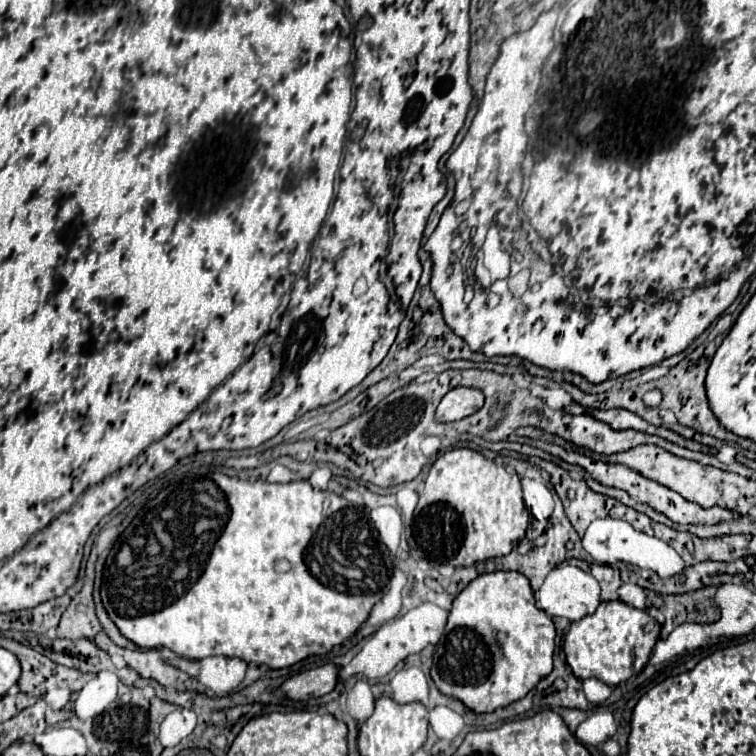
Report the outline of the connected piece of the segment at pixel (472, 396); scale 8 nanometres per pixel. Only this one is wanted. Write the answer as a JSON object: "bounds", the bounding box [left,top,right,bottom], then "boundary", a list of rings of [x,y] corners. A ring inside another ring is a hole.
{"bounds":[436,387,484,421],"boundary":[[[454,387],[448,391],[438,409],[436,409],[436,421],[458,421],[468,415],[474,415],[484,405],[484,393],[474,387]]]}

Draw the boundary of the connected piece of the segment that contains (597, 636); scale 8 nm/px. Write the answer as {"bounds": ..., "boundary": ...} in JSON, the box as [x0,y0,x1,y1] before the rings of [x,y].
{"bounds":[562,601,660,687],"boundary":[[[608,601],[600,603],[592,615],[586,615],[570,625],[568,633],[564,635],[562,649],[574,677],[582,681],[594,677],[610,687],[616,687],[644,669],[658,635],[660,623],[646,611],[628,607],[622,601]]]}

